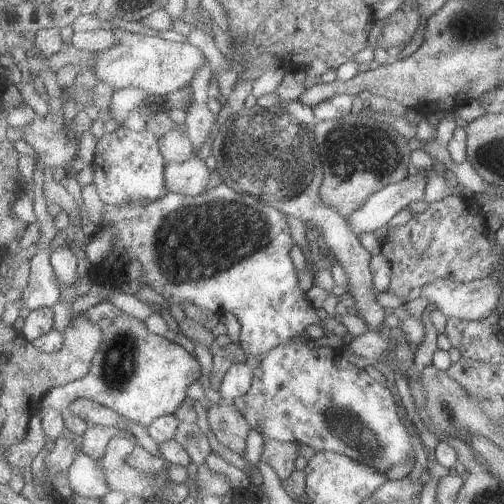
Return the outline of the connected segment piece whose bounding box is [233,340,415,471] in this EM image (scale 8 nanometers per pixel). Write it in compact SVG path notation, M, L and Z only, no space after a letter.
M307 342L285 343L272 348L254 368L250 392L233 403L246 416L253 430L265 439L307 444L315 451L335 451L382 471L401 462L413 461L411 432L403 426L391 390L373 380L367 370L349 363L337 348L307 348Z

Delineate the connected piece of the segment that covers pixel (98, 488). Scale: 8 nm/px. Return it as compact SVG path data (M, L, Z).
M83 452L77 455L67 474L67 480L72 494L82 497L102 499L110 491L99 461Z

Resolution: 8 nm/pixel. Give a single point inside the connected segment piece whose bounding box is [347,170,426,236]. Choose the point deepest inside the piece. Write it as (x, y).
(384, 205)

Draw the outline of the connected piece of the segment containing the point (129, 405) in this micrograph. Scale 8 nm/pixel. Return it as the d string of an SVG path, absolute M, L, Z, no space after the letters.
M104 300L85 311L86 316L98 324L104 332L100 351L95 355L90 374L75 382L50 390L43 399L42 407L53 407L67 411L70 404L79 397L89 397L109 407L133 423L149 428L160 416L175 413L187 400L187 388L201 378L201 364L194 354L189 354L183 346L171 341L167 335L159 336L147 328L141 316L124 312L109 300Z

